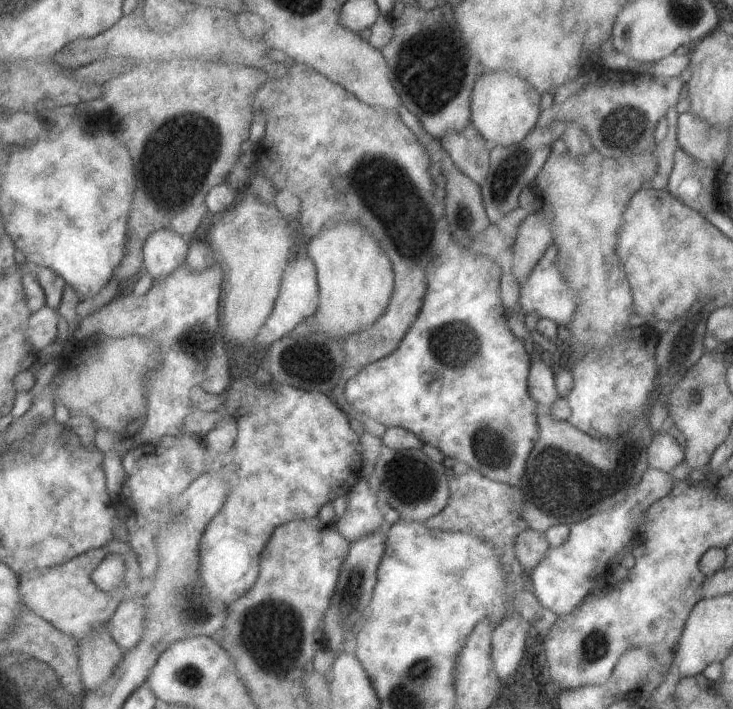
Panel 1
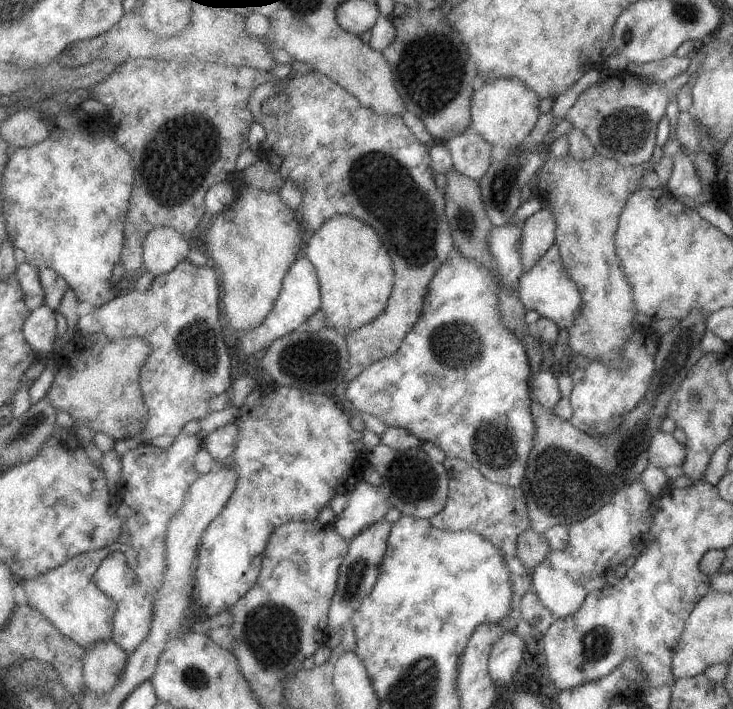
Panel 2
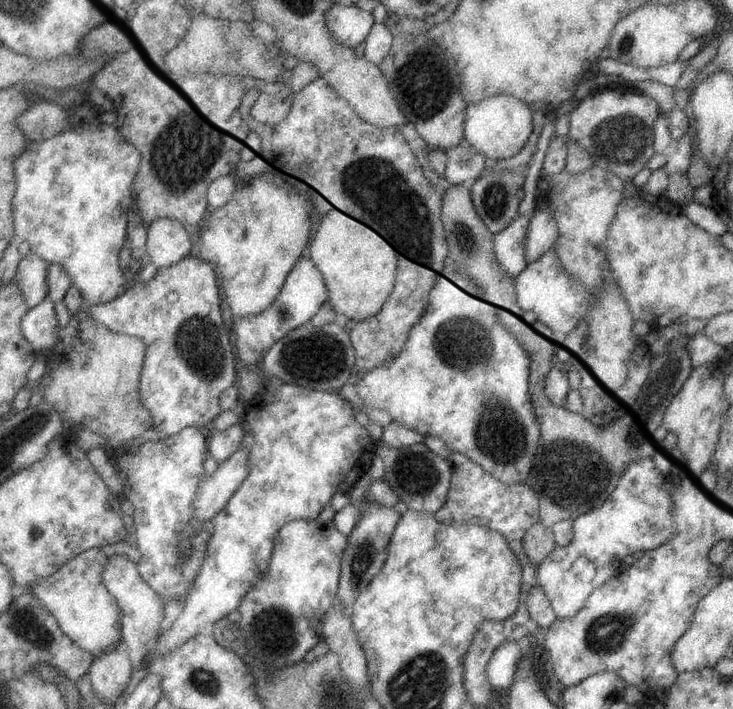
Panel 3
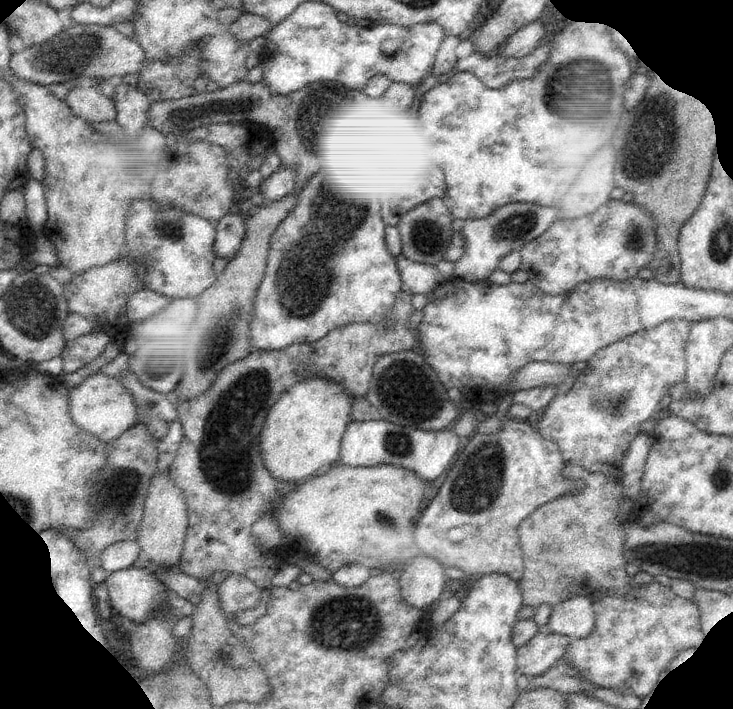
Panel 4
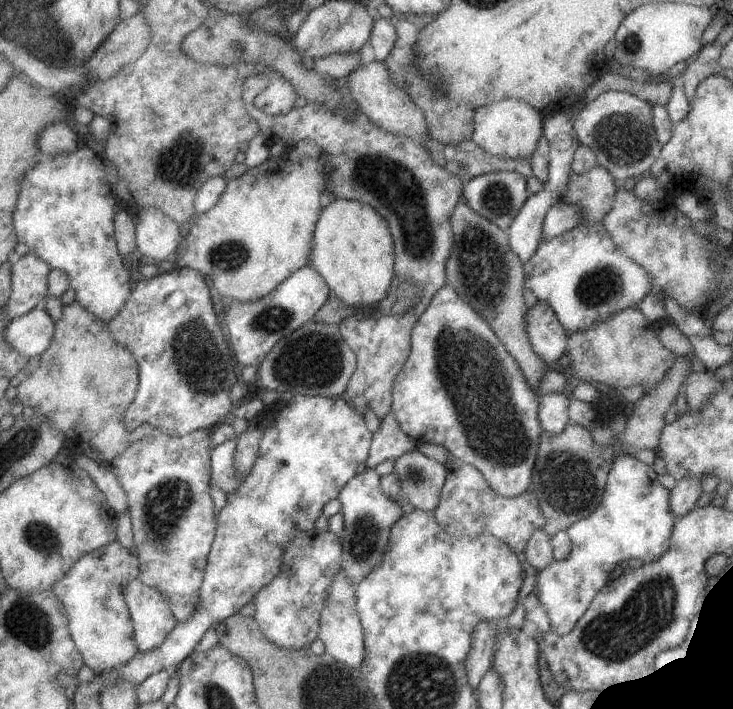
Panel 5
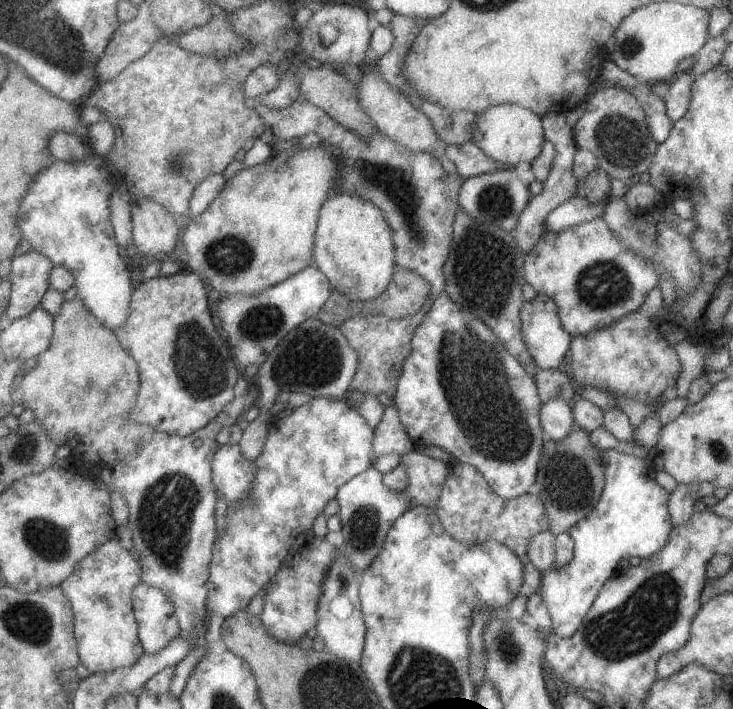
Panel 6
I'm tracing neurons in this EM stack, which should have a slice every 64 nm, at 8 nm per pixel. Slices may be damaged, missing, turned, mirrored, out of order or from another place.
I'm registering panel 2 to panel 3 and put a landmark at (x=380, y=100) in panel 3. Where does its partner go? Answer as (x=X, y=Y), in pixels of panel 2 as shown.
(x=387, y=92)

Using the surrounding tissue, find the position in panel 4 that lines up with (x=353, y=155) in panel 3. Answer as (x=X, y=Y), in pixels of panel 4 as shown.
(x=219, y=499)

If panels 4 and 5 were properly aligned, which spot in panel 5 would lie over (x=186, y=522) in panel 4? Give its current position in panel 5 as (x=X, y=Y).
(x=363, y=108)

